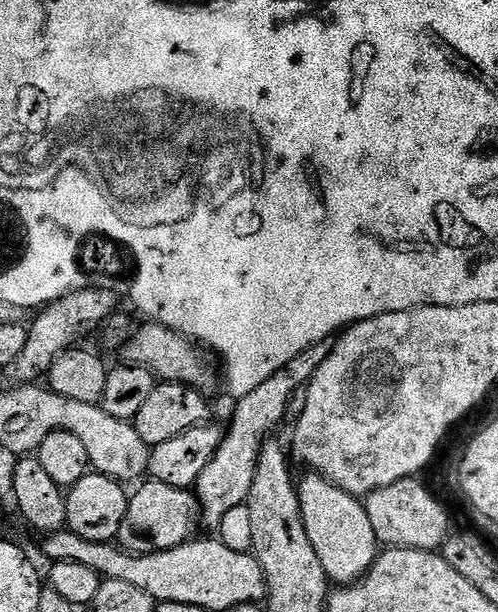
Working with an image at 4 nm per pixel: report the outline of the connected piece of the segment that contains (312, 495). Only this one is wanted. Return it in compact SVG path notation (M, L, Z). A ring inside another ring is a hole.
M306 474L297 481L298 501L304 518L304 530L320 566L324 566L327 580L338 586L354 584L366 575L380 555L376 530L368 519L365 503L359 497L340 490L320 475Z

